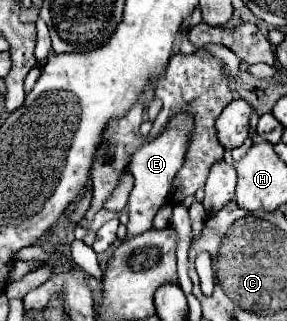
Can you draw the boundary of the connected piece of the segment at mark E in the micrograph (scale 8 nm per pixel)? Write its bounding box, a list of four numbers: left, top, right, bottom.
[127,112,195,238]

